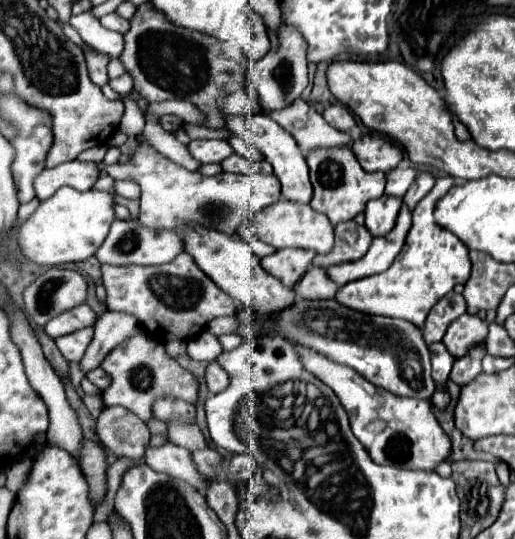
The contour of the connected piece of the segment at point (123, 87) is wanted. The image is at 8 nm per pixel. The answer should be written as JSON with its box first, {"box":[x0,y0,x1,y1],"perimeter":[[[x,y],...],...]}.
{"box":[110,74,132,94],"perimeter":[[[124,74],[124,76],[120,76],[120,78],[116,78],[116,80],[110,80],[110,86],[118,92],[118,94],[130,94],[132,92],[132,78],[130,78],[130,74]]]}

